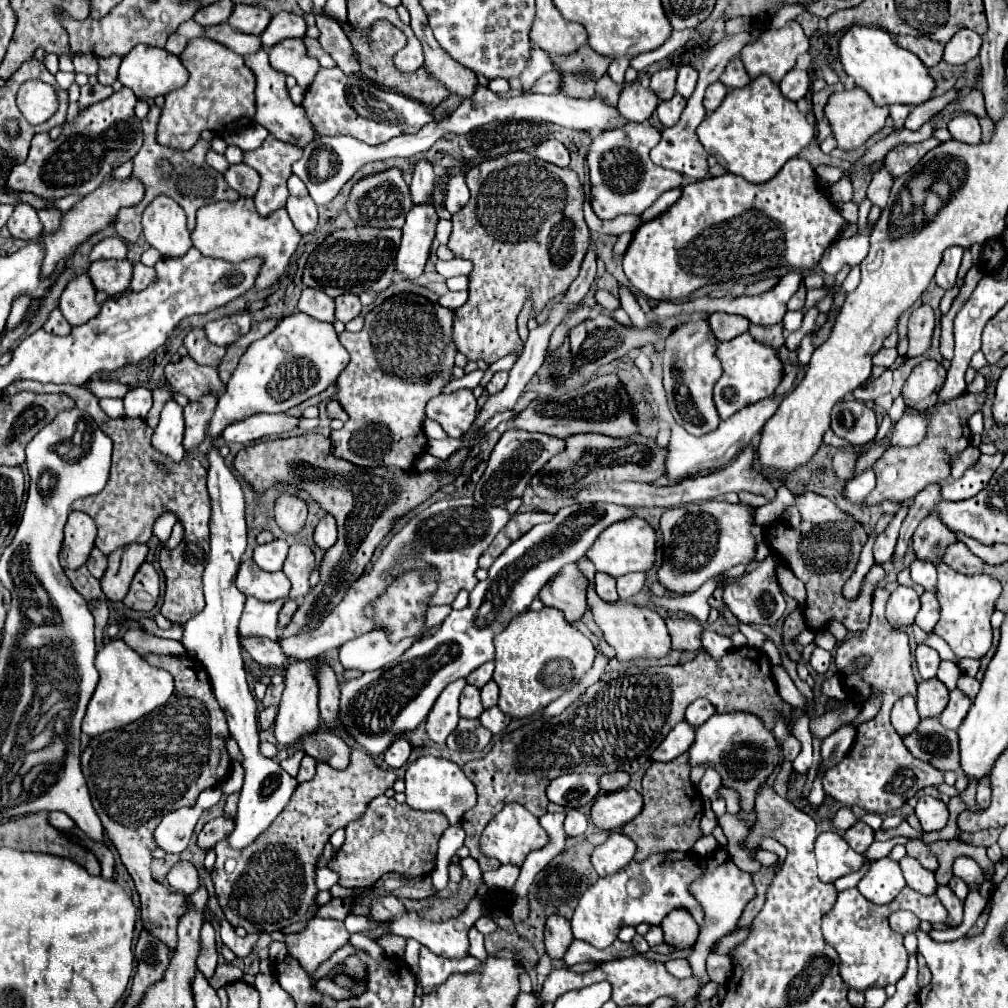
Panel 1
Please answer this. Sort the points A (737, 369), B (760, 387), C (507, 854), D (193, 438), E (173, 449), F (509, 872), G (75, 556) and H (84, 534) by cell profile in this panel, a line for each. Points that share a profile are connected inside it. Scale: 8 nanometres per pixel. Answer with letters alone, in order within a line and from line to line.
A B
C
D
E
F
G H

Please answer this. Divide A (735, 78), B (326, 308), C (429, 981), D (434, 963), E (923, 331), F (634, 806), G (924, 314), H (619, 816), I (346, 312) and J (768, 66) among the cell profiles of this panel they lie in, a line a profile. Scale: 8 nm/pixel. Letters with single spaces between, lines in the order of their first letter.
A
B
C D
E G
F H
I
J

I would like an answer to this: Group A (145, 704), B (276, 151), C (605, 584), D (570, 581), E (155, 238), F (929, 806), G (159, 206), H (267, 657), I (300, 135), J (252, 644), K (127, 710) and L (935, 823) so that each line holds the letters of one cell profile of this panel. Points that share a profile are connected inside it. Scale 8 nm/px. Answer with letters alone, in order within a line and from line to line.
A K
B
C
D
E G
F L
H J
I

